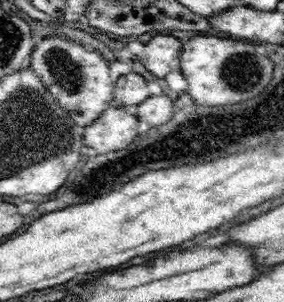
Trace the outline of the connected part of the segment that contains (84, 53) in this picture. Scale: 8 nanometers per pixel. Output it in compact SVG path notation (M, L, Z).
M47 33L33 49L30 68L79 126L90 125L104 110L111 107L114 83L109 79L109 62L95 50L87 50L71 39Z

